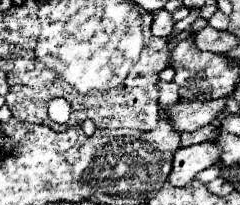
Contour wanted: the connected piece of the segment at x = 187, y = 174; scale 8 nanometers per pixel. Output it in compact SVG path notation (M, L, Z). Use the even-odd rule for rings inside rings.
M203 141L197 145L181 147L173 157L169 183L175 187L183 187L189 181L193 181L195 175L205 167L219 163L219 159L221 159L221 145L217 141Z

